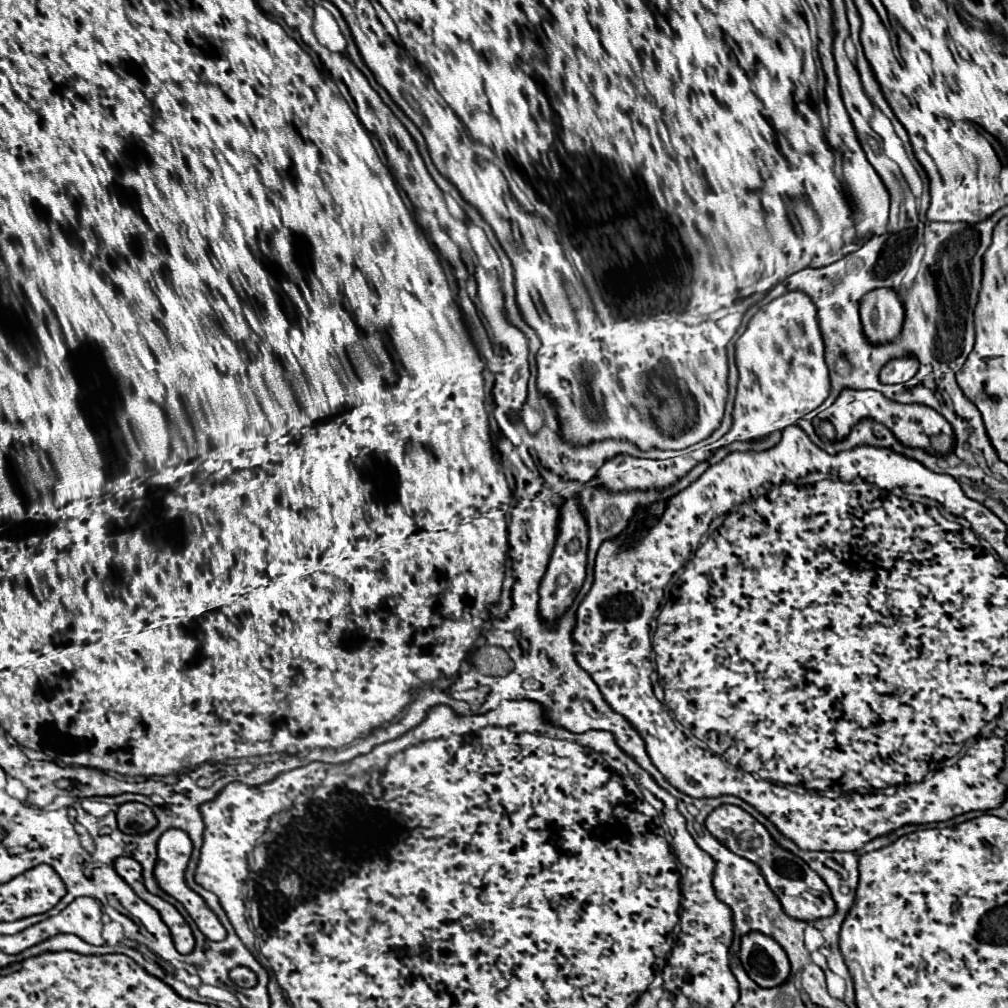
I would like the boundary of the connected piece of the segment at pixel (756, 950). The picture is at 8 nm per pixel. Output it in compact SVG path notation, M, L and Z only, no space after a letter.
M751 932L741 940L741 964L761 988L781 986L789 980L791 964L785 950L769 936Z

